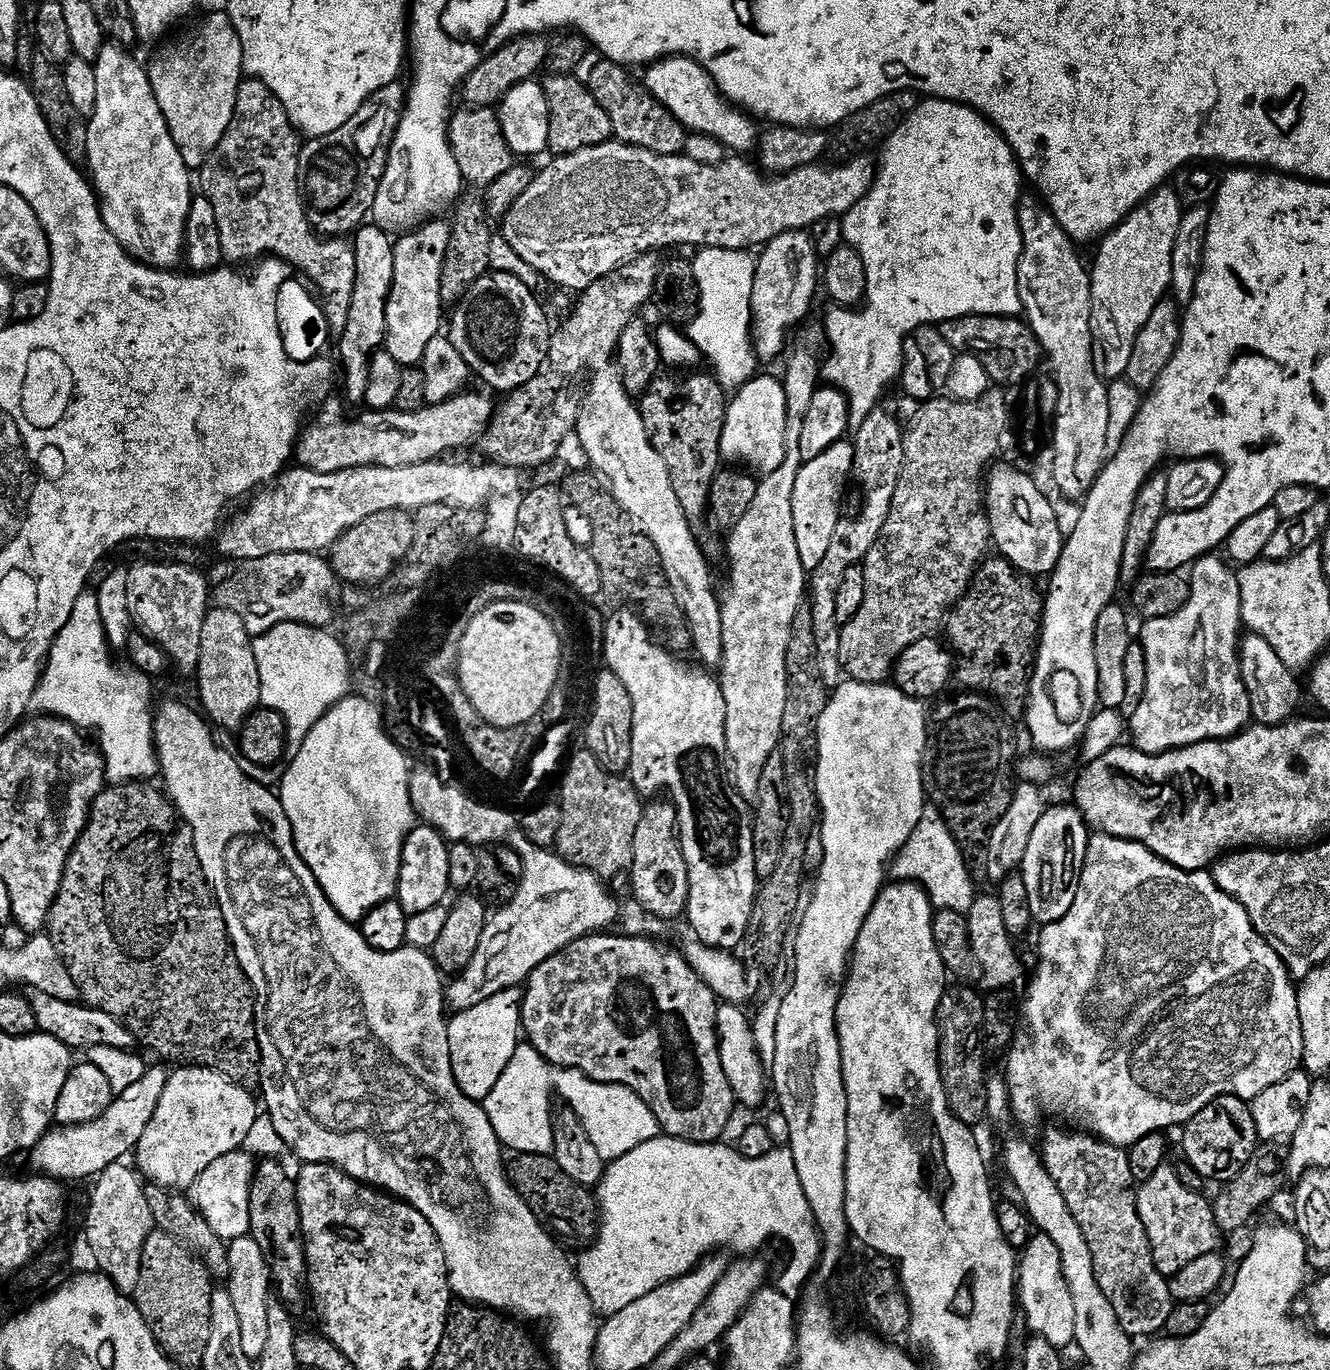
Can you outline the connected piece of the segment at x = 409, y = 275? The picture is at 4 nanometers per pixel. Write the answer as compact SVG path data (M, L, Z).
M446 218L430 219L419 228L399 235L394 242L392 286L384 305L384 348L404 366L419 365L425 347L435 335L435 318L441 300L441 268L451 242L452 223Z

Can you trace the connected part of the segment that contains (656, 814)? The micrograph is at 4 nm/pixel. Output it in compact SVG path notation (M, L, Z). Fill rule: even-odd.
M665 799L654 800L650 804L643 805L643 817L636 826L633 833L632 842L630 842L630 850L632 850L632 858L628 862L629 867L624 864L623 872L630 877L630 888L632 890L631 897L636 905L639 900L650 900L650 910L654 912L666 912L666 920L681 917L686 910L686 902L684 897L689 895L689 876L687 872L687 864L683 858L682 848L678 836L670 836L666 842L666 834L656 836L656 832L678 832L677 826L679 809L675 804ZM648 854L652 854L654 862L648 862ZM644 858L644 860L642 860ZM650 864L662 864L664 870L668 870L667 884L658 884L658 886L650 886Z

